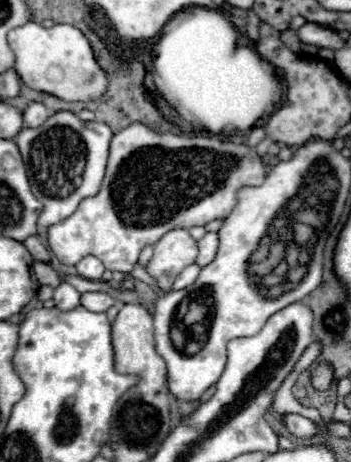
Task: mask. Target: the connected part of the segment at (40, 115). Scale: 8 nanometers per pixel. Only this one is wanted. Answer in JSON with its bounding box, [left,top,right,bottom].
[23,103,51,127]

